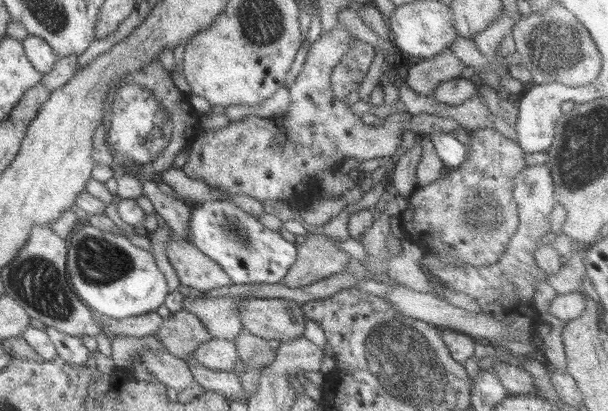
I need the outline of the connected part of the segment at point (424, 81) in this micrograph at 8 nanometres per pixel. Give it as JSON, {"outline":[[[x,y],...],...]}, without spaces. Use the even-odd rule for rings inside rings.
{"outline":[[[445,48],[441,53],[430,58],[423,58],[419,63],[409,68],[405,77],[405,84],[419,95],[432,96],[433,91],[441,83],[466,76],[466,66],[461,59],[453,55],[450,48]]]}

